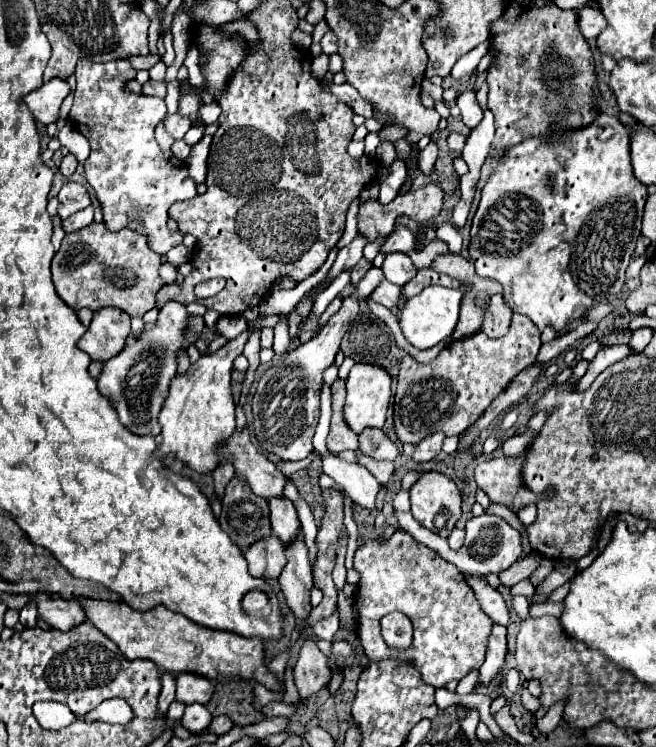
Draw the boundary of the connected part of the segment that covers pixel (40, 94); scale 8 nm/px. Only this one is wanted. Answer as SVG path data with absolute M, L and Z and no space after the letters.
M52 79L52 81L44 83L40 89L28 93L24 97L24 103L30 107L36 121L50 125L50 123L56 123L60 119L58 117L60 105L68 97L68 93L70 93L68 81Z

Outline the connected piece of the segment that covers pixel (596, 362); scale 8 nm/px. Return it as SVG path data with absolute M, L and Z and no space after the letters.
M610 345L610 347L602 347L602 349L596 353L596 357L590 361L586 375L576 383L574 391L580 391L580 393L586 391L586 389L592 385L592 381L598 377L598 373L602 373L602 371L604 371L606 367L610 367L612 363L616 363L616 361L628 357L630 353L632 353L632 351L630 351L628 345Z

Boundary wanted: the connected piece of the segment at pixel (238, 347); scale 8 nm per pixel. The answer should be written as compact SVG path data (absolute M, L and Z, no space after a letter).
M244 331L236 339L228 341L222 349L200 357L194 365L190 365L186 375L176 375L176 379L170 385L170 393L164 401L164 407L160 411L160 427L162 427L162 453L174 453L176 459L180 459L186 467L190 467L196 473L212 473L220 463L218 449L232 437L236 429L234 419L234 401L230 391L230 373L232 373L232 361L244 351L244 345L248 341L250 333Z

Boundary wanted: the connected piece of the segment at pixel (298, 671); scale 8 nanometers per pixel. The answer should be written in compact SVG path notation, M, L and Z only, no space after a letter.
M306 639L304 647L300 649L300 657L294 667L294 677L296 677L296 687L302 701L308 701L310 697L314 697L330 681L328 661L312 639Z

